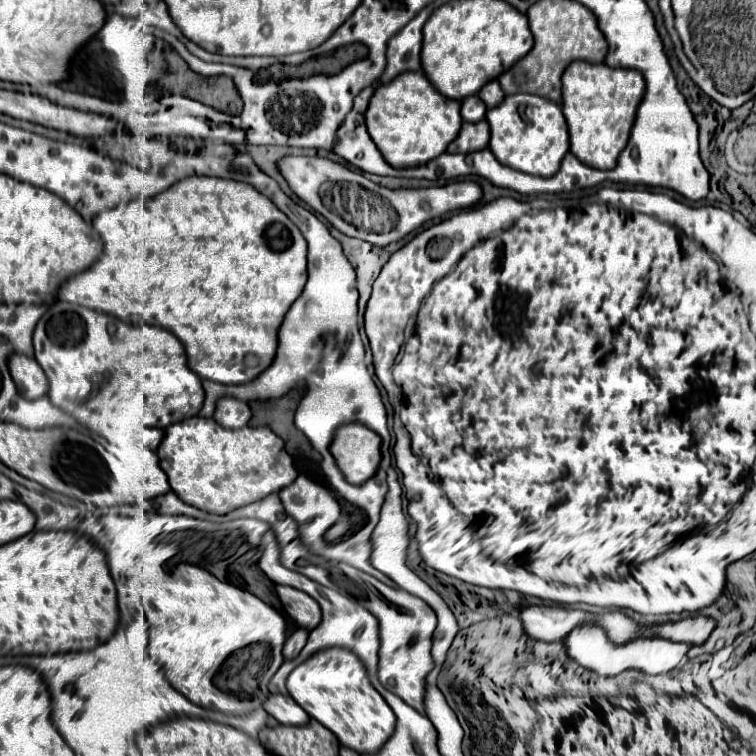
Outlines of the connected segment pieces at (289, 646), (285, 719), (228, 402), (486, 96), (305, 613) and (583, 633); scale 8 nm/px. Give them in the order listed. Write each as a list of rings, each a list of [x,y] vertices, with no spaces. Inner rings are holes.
[[[297,628],[297,630],[287,638],[285,648],[283,648],[283,656],[285,656],[285,658],[295,658],[295,656],[301,652],[301,648],[305,646],[307,636],[309,636],[309,632],[307,632],[307,630]]]
[[[271,694],[263,708],[279,722],[291,726],[303,726],[309,722],[309,714],[291,698],[283,694]]]
[[[223,396],[217,400],[217,408],[213,420],[219,422],[223,428],[243,428],[251,418],[251,410],[247,402],[241,402],[233,396]]]
[[[491,80],[487,82],[487,86],[483,86],[483,90],[479,90],[479,98],[483,98],[483,102],[487,104],[487,108],[493,108],[497,106],[501,100],[503,100],[503,90],[499,86],[497,80]]]
[[[277,584],[275,590],[279,594],[279,600],[281,600],[285,612],[299,626],[305,626],[307,630],[313,630],[321,622],[321,608],[309,594],[301,592],[301,590],[293,588],[293,586],[291,588],[283,586],[283,584]]]
[[[591,622],[583,626],[575,626],[575,630],[571,630],[571,634],[567,634],[567,638],[563,638],[561,644],[565,646],[565,652],[571,660],[575,660],[579,666],[605,678],[615,678],[625,670],[635,670],[649,676],[663,674],[673,670],[685,658],[689,650],[687,644],[671,642],[665,638],[637,638],[635,642],[623,642],[623,646],[615,646],[607,638],[607,632],[603,632],[601,626],[595,626]]]

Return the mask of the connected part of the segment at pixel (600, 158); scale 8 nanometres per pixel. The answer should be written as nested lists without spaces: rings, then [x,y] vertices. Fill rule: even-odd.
[[[575,60],[563,72],[561,82],[563,114],[569,126],[571,152],[591,168],[615,168],[617,156],[629,140],[629,130],[633,126],[637,106],[645,92],[645,80],[641,72]]]

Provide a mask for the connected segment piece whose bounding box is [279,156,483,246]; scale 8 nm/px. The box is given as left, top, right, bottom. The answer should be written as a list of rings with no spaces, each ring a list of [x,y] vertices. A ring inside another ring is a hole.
[[[287,156],[279,160],[279,170],[287,178],[291,190],[303,202],[307,202],[315,212],[323,214],[339,232],[347,236],[357,236],[375,246],[387,246],[391,242],[397,242],[409,232],[423,226],[423,222],[443,216],[451,210],[473,206],[483,198],[481,186],[467,179],[450,181],[443,186],[433,186],[423,190],[389,190],[369,182],[361,174],[345,168],[343,164],[331,162],[327,158]],[[329,198],[331,198],[331,206],[341,206],[341,208],[329,208],[325,204],[325,200]]]

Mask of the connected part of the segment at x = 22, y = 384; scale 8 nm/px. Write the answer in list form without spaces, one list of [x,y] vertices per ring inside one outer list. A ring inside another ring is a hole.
[[[11,354],[9,372],[17,384],[19,394],[23,394],[23,398],[35,400],[35,398],[41,398],[47,394],[45,372],[33,358],[29,358],[25,354]]]

